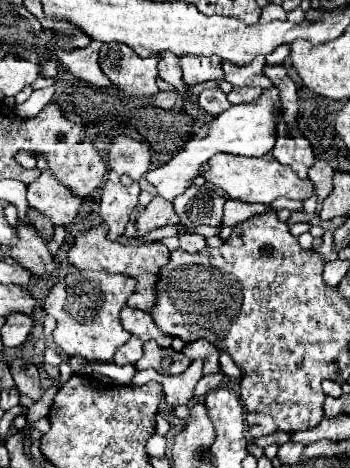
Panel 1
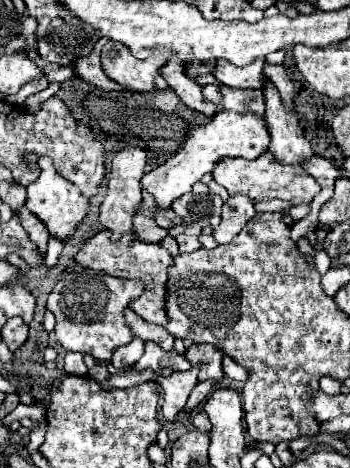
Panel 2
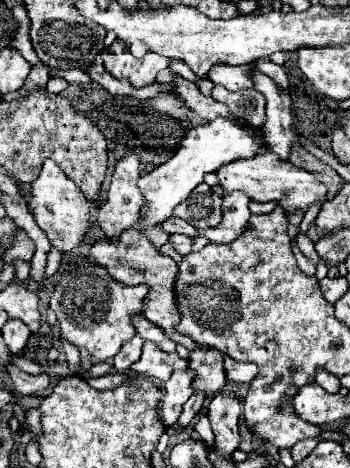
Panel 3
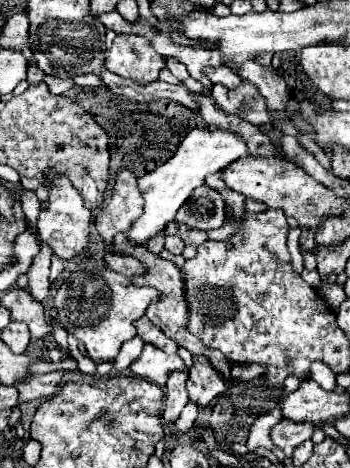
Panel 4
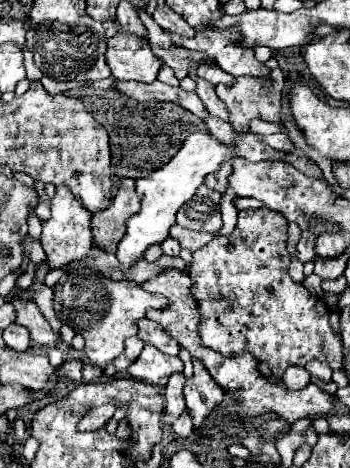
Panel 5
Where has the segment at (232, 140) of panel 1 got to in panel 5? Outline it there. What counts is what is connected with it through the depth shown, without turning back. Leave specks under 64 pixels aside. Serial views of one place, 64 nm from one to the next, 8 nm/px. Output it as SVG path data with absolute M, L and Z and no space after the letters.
M192 132L180 146L178 154L168 164L154 170L146 178L138 178L136 192L142 200L142 208L138 214L128 218L128 224L126 224L128 230L118 244L116 256L122 262L122 266L124 268L132 266L150 244L164 242L168 238L168 230L172 228L176 220L176 212L180 210L184 202L188 202L194 196L198 186L204 182L206 174L216 172L224 160L234 160L236 154L238 154L238 148L234 144L224 144L222 140L206 132Z

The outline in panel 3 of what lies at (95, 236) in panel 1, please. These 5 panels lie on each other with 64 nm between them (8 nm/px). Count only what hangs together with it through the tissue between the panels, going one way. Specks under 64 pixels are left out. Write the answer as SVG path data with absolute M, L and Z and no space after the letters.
M132 226L120 238L102 238L102 240L96 240L92 244L92 248L90 248L90 252L88 252L86 258L92 264L104 266L116 280L120 280L124 284L130 284L130 286L146 284L146 286L150 286L150 292L144 298L142 316L146 320L150 320L152 324L164 328L166 336L170 336L174 342L184 344L188 350L200 348L200 344L196 344L188 336L182 336L182 334L174 332L174 324L180 320L178 310L176 310L176 300L174 300L174 288L172 288L176 272L178 272L176 262L170 256L162 254L154 244L150 244L142 232L136 232L136 228Z

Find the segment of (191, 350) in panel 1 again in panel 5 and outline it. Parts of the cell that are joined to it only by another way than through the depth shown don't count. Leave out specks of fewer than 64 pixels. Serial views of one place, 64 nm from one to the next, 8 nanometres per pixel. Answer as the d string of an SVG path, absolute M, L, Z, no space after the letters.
M194 360L194 374L186 380L184 398L186 408L194 420L194 428L200 428L202 420L224 398L224 390L220 388L220 384L216 384L216 380L212 380L210 372L204 368L200 360Z

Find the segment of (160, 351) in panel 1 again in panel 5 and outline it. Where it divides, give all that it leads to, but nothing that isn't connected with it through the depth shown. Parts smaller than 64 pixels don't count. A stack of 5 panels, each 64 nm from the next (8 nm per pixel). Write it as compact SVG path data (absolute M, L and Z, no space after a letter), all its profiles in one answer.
M148 344L144 346L144 350L136 358L136 362L128 366L128 374L132 378L154 384L158 388L164 388L170 374L182 372L182 370L184 370L184 364L178 356L168 356Z

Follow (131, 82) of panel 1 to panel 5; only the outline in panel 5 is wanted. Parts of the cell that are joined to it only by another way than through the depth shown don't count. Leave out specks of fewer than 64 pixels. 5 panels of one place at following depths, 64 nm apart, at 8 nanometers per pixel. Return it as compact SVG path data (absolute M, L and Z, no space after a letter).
M118 32L108 40L106 64L118 80L154 82L164 62L152 52L146 38Z

